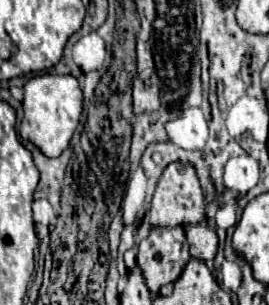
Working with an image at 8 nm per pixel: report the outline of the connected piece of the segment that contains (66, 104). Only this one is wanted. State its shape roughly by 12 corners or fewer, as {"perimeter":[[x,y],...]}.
{"perimeter":[[72,75],[24,85],[20,137],[58,157],[82,117]]}

